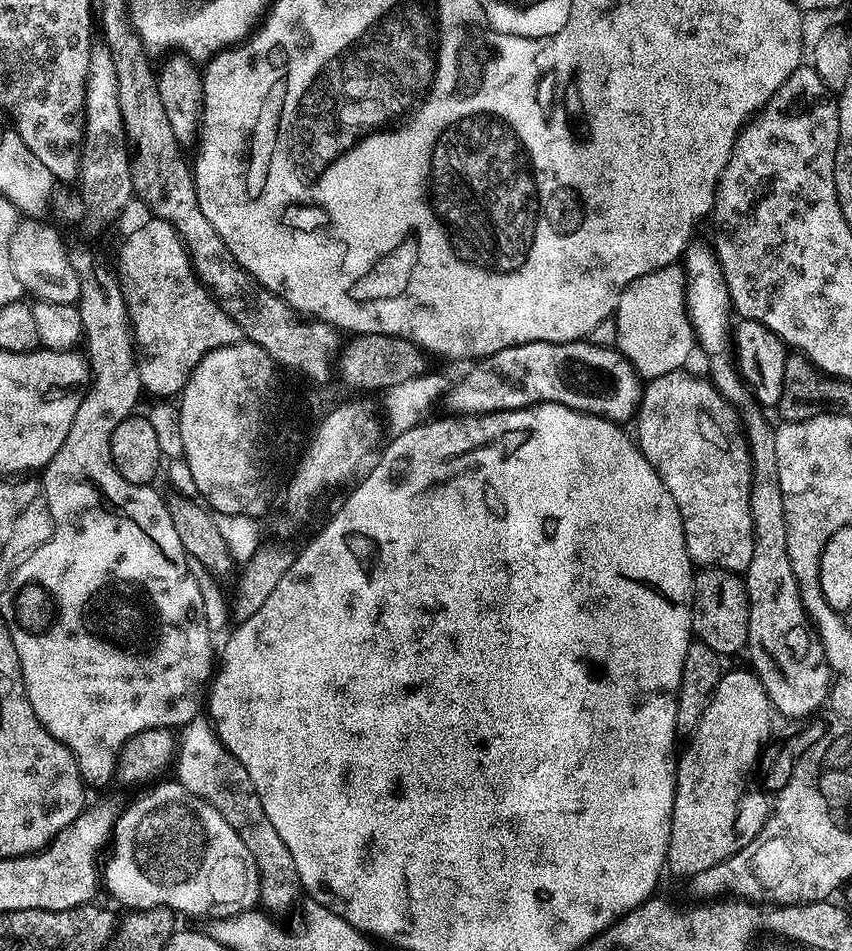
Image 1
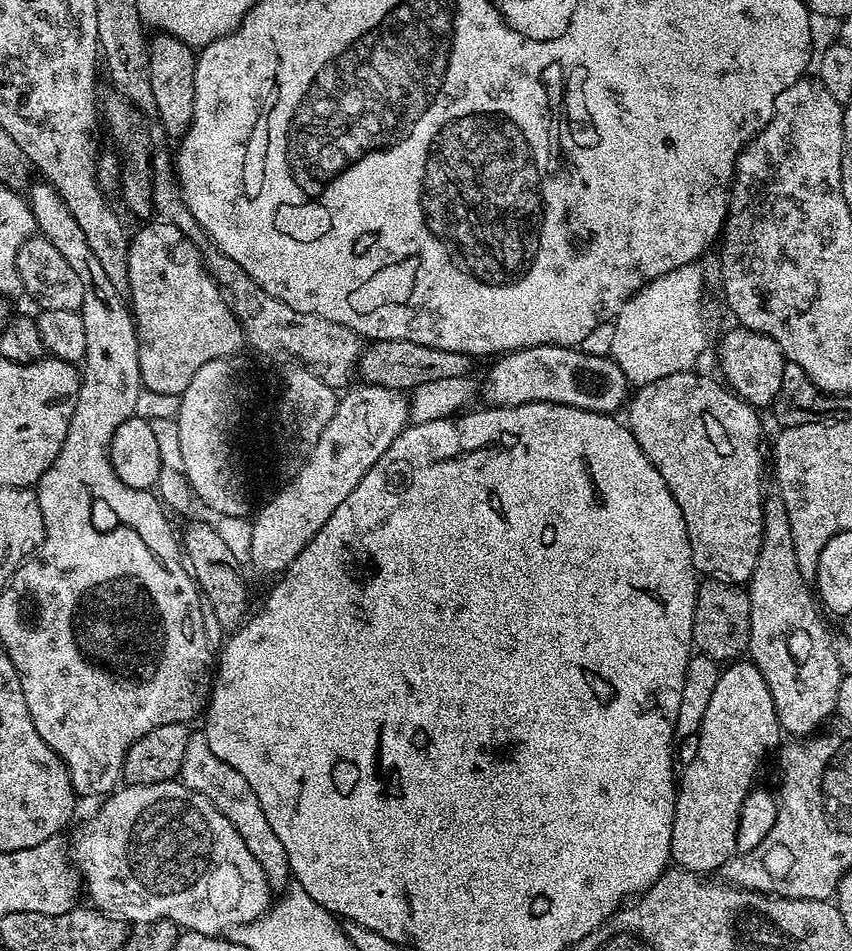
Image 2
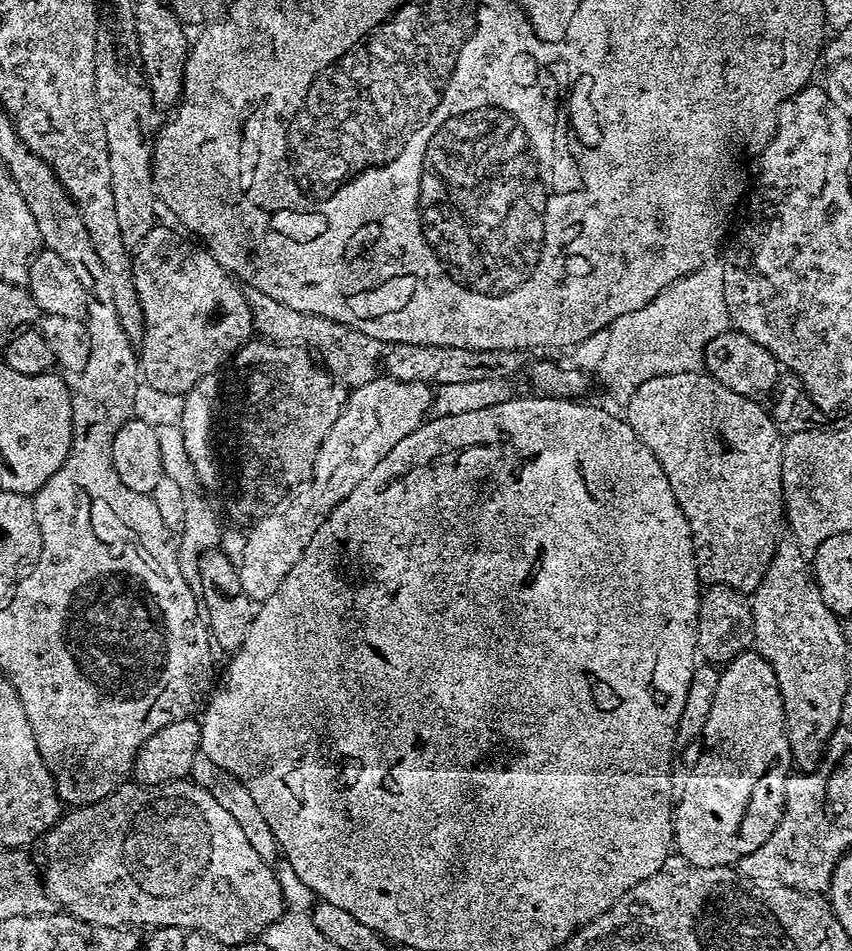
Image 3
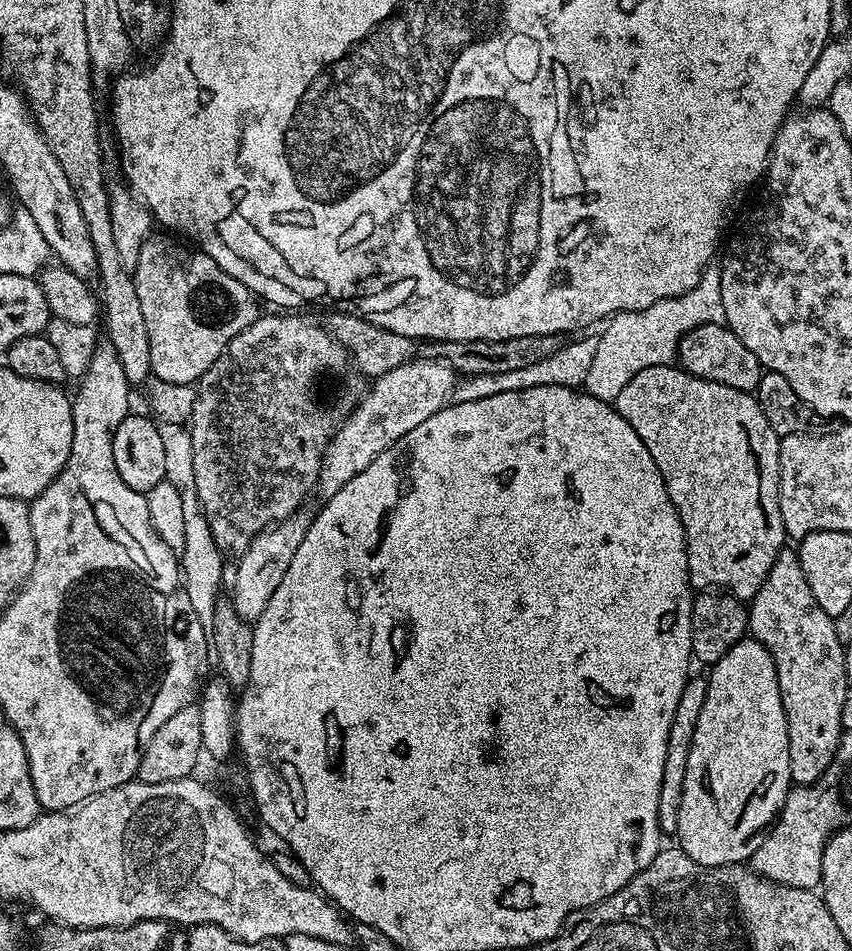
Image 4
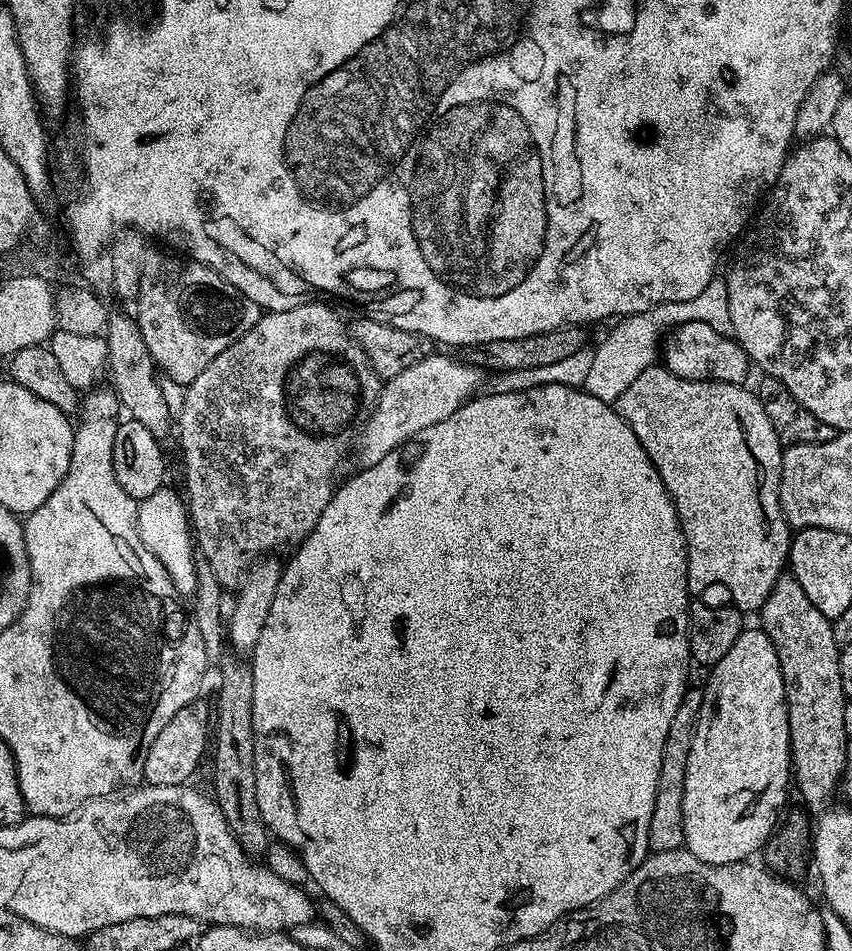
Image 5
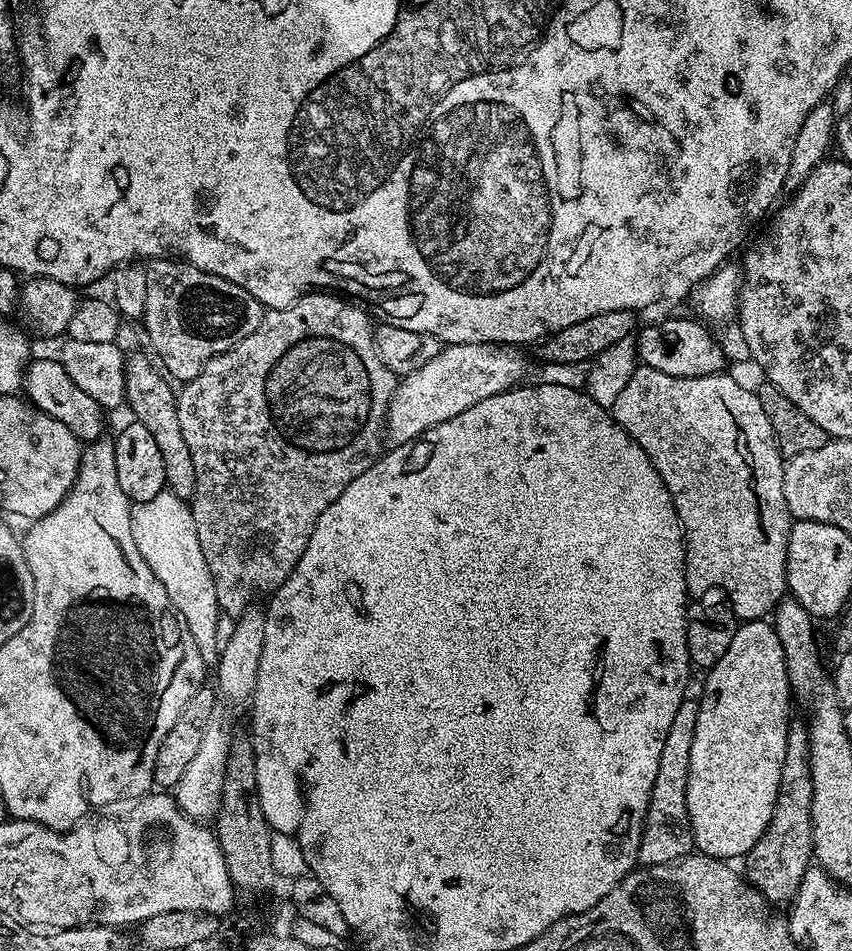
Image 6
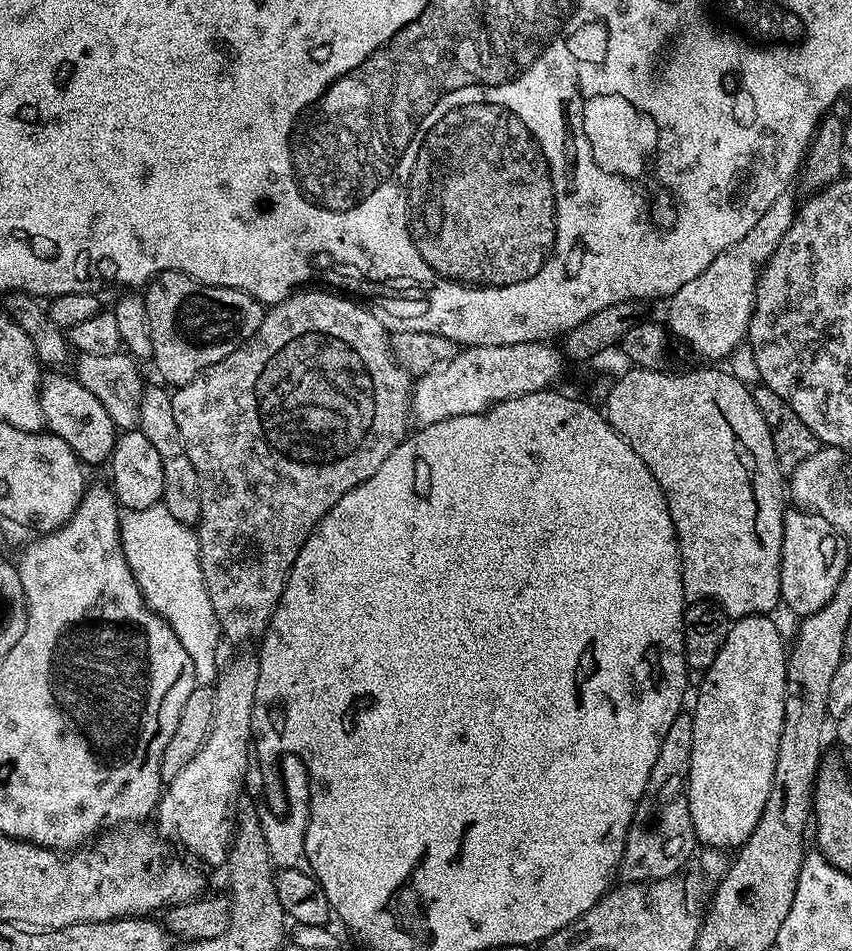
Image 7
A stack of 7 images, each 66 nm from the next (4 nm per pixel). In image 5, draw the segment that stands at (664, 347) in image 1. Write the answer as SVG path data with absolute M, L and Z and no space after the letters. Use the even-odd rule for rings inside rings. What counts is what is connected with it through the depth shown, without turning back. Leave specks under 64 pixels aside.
M723 279L712 280L702 294L690 299L689 302L662 303L649 311L619 319L608 336L595 347L592 368L583 384L584 391L599 401L614 404L643 370L655 365L660 354L661 342L667 331L690 321L706 322L707 325L714 326L714 330L723 336L733 337L728 287Z

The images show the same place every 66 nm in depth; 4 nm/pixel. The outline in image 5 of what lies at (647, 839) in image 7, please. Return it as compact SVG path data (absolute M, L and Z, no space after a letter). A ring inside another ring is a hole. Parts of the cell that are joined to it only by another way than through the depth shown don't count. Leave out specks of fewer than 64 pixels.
M689 687L674 714L674 719L670 721L670 734L666 734L666 746L662 746L662 770L658 770L658 790L654 794L654 814L650 814L648 846L652 852L665 852L684 847L682 798L686 790L686 762L690 762L690 746L694 742L696 719L703 701L703 691L699 687Z

